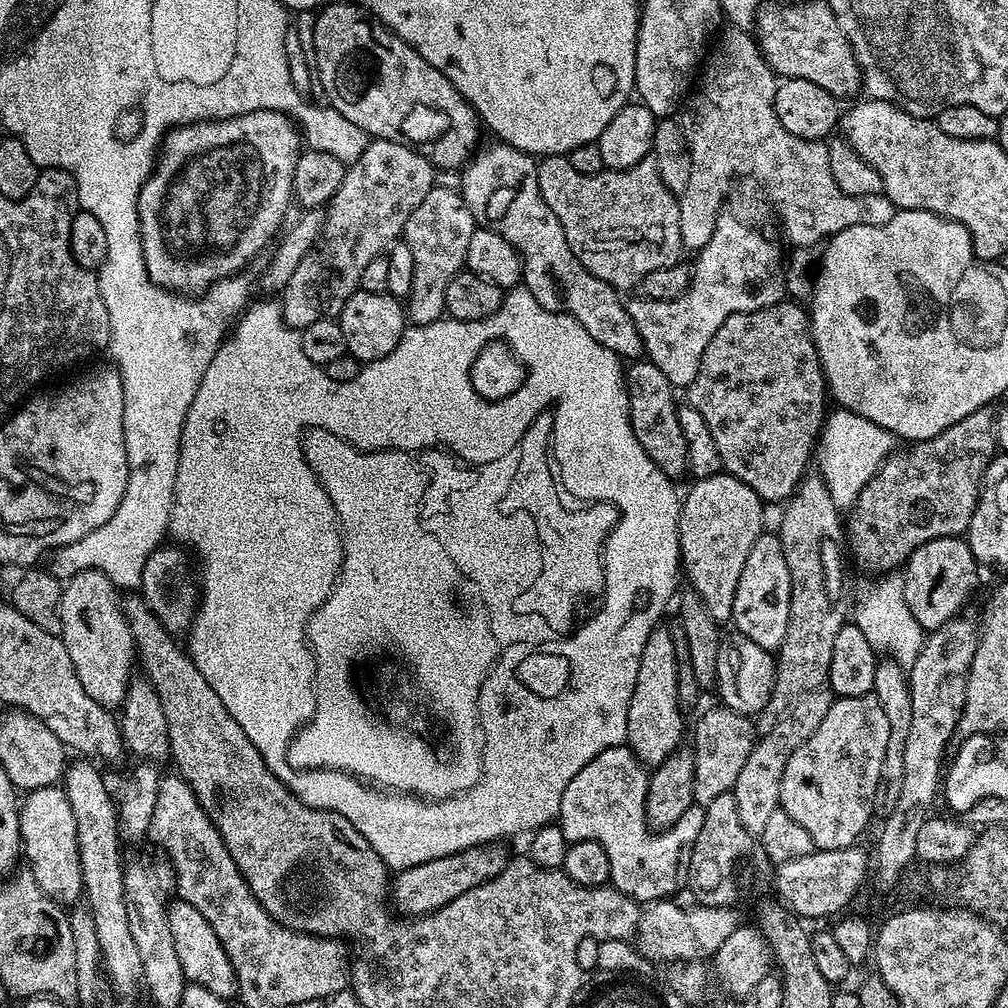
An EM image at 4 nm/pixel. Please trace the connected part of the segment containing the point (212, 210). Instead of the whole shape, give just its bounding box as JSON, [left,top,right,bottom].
[138,110,302,294]

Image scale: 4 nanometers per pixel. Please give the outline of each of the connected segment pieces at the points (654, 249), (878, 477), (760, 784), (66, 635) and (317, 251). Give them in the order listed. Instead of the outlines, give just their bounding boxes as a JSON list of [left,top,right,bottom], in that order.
[[536,155,685,289],[846,407,998,574],[732,687,834,838],[59,568,136,710],[282,139,437,330]]

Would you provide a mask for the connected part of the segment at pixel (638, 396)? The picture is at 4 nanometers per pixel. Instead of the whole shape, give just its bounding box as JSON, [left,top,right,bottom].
[624,358,688,478]

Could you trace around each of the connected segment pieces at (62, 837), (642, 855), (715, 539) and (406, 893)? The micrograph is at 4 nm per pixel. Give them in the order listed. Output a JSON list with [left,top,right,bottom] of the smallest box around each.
[[20,787,84,906],[558,743,704,902],[680,474,765,622],[390,842,510,918]]

